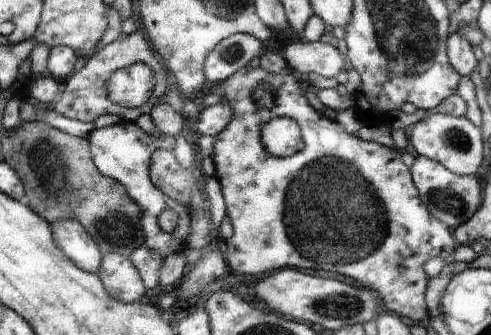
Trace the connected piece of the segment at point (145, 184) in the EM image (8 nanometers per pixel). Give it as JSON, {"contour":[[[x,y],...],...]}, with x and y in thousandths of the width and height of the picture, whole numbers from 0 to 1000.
{"contour":[[[246,361],[242,370],[196,382],[179,406],[183,445],[189,460],[189,490],[200,510],[216,528],[226,528],[244,543],[257,573],[287,618],[287,672],[295,728],[303,731],[310,749],[322,752],[334,773],[346,758],[365,758],[367,749],[381,749],[387,758],[387,704],[395,693],[391,672],[397,651],[381,651],[381,675],[365,687],[365,699],[352,699],[328,687],[322,672],[322,651],[334,627],[356,627],[367,633],[371,618],[346,585],[324,567],[305,534],[305,484],[312,451],[336,445],[350,451],[356,436],[356,412],[342,406],[312,406],[295,397],[279,367]]]}

